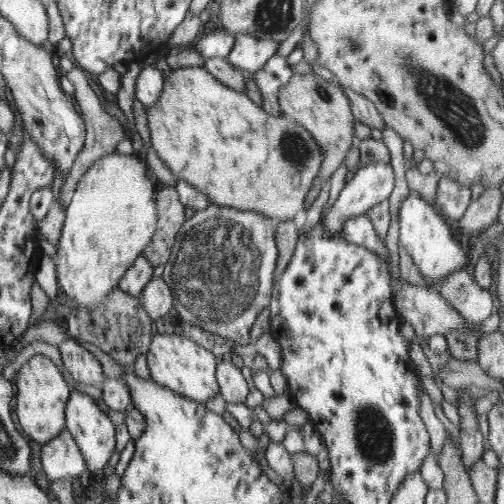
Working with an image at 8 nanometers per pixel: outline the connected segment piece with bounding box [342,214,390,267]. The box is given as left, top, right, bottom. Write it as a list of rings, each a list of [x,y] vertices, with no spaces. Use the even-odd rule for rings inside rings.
[[[367,215],[352,216],[348,220],[344,220],[344,228],[342,228],[342,236],[345,236],[350,242],[365,246],[373,254],[382,258],[384,262],[390,266],[390,252],[388,250],[388,241],[380,239],[376,235],[376,229],[372,225],[372,221]]]

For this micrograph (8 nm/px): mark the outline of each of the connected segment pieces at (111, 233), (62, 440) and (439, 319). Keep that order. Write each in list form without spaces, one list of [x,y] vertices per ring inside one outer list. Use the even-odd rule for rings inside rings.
[[[119,152],[107,154],[96,160],[78,181],[71,202],[65,210],[65,221],[58,238],[58,258],[55,261],[58,284],[71,297],[77,308],[98,309],[108,297],[108,293],[119,288],[124,273],[140,258],[140,252],[151,244],[154,230],[154,184],[148,178],[146,166],[140,160]]]
[[[68,429],[44,443],[40,457],[44,474],[50,483],[76,477],[86,478],[87,467],[84,458]]]
[[[401,276],[398,277],[398,279],[391,279],[391,284],[394,292],[396,312],[400,315],[401,321],[410,322],[412,328],[416,330],[416,335],[414,335],[412,341],[409,341],[410,347],[408,347],[408,352],[415,368],[420,369],[420,376],[424,381],[434,379],[431,364],[424,354],[424,350],[420,347],[420,340],[422,340],[422,338],[427,339],[430,338],[430,336],[434,336],[434,334],[446,336],[446,334],[452,332],[452,330],[460,330],[460,332],[464,332],[464,334],[472,334],[474,338],[483,338],[480,323],[464,319],[464,317],[458,313],[456,307],[450,305],[432,286],[428,286],[427,284],[412,285],[412,283],[408,283],[408,281],[402,279]]]

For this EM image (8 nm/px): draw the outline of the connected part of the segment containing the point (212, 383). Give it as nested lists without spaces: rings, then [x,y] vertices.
[[[156,334],[147,352],[147,366],[150,376],[162,386],[176,391],[192,400],[205,403],[218,394],[218,384],[214,378],[216,358],[214,353],[184,335]]]

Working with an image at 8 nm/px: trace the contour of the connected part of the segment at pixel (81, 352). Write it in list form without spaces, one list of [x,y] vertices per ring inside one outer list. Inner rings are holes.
[[[68,338],[60,342],[58,347],[66,370],[76,382],[94,385],[104,380],[100,362],[75,338]]]

